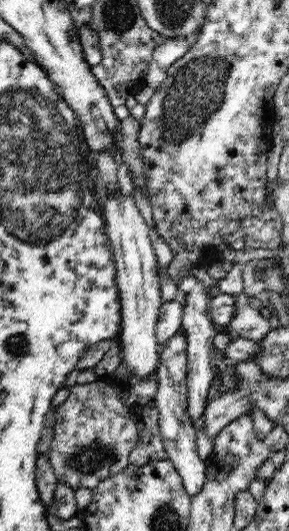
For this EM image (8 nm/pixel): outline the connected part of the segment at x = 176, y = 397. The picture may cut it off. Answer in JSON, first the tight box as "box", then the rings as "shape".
{"box":[153,329,207,498],"shape":[[[181,329],[164,343],[160,353],[160,360],[158,361],[158,392],[153,403],[156,409],[159,410],[159,421],[157,423],[159,424],[160,436],[164,439],[163,443],[168,460],[179,472],[185,492],[192,498],[201,491],[202,485],[205,483],[207,459],[203,459],[199,455],[196,442],[198,427],[187,413],[189,395],[185,379],[187,371],[185,367],[187,365],[186,345],[185,334],[181,332]]]}

